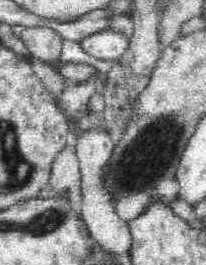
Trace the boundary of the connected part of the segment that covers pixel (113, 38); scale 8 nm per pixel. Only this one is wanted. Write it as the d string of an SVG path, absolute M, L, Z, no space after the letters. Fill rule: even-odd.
M105 28L84 38L80 45L93 58L116 61L127 50L129 41L123 33Z

